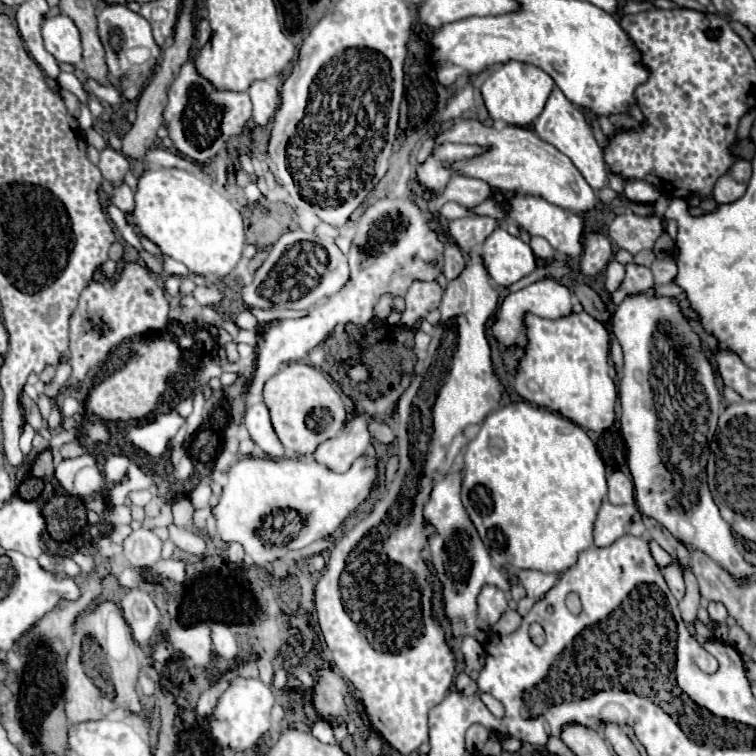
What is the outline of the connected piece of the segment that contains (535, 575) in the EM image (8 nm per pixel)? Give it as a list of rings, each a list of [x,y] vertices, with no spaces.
[[[522,569],[516,573],[520,583],[526,589],[526,595],[532,599],[542,599],[556,583],[556,575],[548,575],[542,571],[532,571],[532,569]]]

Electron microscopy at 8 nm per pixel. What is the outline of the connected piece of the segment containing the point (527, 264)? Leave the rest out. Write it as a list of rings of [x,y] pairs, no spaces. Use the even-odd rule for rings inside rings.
[[[498,227],[498,231],[492,231],[492,235],[486,237],[482,259],[490,279],[502,287],[512,285],[536,269],[536,257],[530,245],[516,235],[510,235],[504,227]]]

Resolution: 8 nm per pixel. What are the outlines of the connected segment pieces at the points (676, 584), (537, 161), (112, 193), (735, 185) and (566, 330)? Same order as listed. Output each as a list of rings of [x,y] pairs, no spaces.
[[[672,561],[670,565],[662,567],[662,575],[664,575],[672,595],[676,599],[682,599],[684,597],[684,569],[682,569],[680,561]]]
[[[458,119],[450,129],[444,129],[442,135],[436,139],[436,143],[444,143],[444,141],[468,143],[468,145],[476,143],[482,147],[492,147],[488,153],[484,153],[480,157],[454,163],[458,175],[482,179],[490,187],[500,189],[500,191],[542,197],[548,203],[574,211],[574,213],[592,211],[598,203],[596,191],[586,183],[582,173],[574,167],[572,159],[568,155],[560,153],[554,145],[538,139],[538,135],[534,135],[526,127],[506,125],[502,131],[498,131],[494,127],[482,125],[476,119],[466,119],[466,121]]]
[[[104,181],[104,183],[102,183],[102,189],[108,193],[110,201],[112,201],[120,211],[124,211],[124,213],[128,213],[128,215],[130,215],[130,211],[134,211],[134,193],[132,193],[132,189],[130,189],[126,183],[120,185],[120,187],[112,187],[108,181]]]
[[[736,159],[730,171],[726,171],[722,177],[718,177],[714,185],[714,199],[716,203],[732,203],[740,199],[748,187],[752,175],[750,161],[746,159]]]
[[[586,311],[560,319],[526,315],[528,349],[514,377],[516,393],[540,407],[560,413],[586,431],[606,431],[615,421],[616,385],[608,373],[610,335]]]

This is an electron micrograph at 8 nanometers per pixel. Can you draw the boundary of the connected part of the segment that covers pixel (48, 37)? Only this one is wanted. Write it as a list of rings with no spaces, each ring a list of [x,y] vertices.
[[[56,15],[42,23],[42,39],[46,51],[54,55],[62,63],[78,65],[82,61],[82,45],[80,33],[74,21],[68,15]]]

